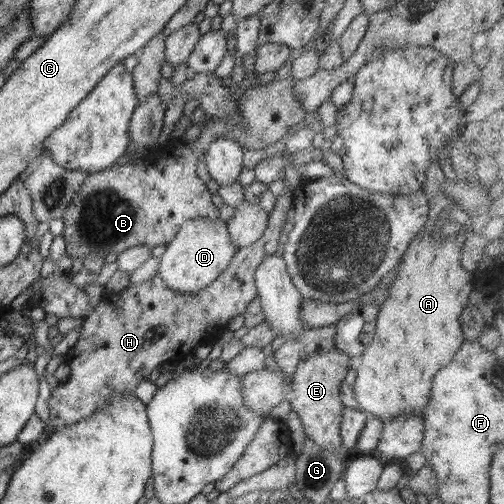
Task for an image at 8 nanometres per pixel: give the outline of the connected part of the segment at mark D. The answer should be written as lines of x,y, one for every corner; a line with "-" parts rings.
196,217
183,222
176,236
166,245
157,275
172,290
192,294
213,283
228,268
237,249
230,238
227,221

